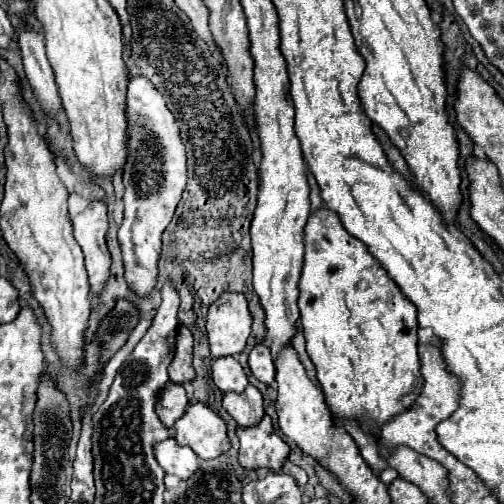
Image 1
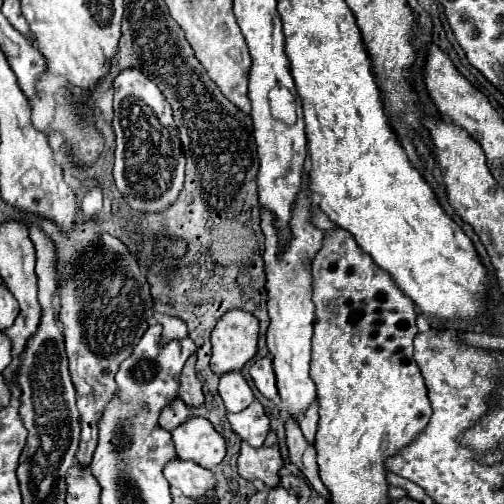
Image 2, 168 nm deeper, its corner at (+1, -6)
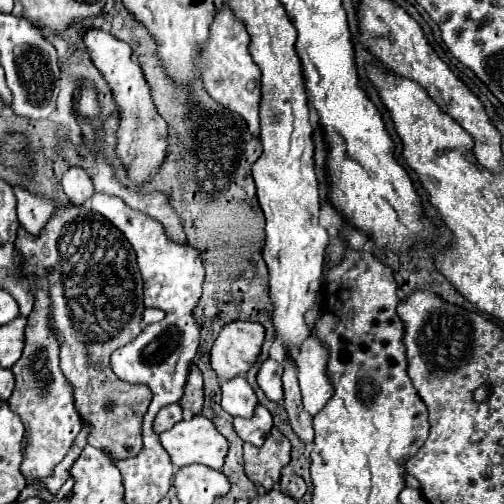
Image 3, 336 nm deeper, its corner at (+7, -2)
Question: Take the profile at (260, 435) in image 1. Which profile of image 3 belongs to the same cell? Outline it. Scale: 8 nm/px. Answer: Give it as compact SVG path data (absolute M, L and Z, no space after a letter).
M272 428L264 446L244 444L244 472L246 476L270 490L280 480L280 470L290 462L290 442L276 428Z

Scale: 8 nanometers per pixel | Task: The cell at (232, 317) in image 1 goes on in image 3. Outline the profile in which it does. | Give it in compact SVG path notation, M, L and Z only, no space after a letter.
M228 322L210 350L210 364L218 378L246 374L256 362L264 342L264 326L258 322Z

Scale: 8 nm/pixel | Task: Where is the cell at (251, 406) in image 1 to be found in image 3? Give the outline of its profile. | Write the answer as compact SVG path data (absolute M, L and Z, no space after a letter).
M262 404L256 406L252 418L240 418L240 416L234 418L234 430L238 432L238 436L254 446L264 444L270 428L272 428L272 416Z

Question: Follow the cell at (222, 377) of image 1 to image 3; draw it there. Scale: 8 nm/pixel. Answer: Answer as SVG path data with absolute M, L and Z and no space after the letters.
M236 376L222 382L222 408L230 416L250 418L256 402L256 394L244 376Z

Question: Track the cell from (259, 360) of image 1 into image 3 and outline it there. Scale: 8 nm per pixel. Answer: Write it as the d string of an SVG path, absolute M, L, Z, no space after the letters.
M268 358L260 364L258 376L256 376L262 392L274 402L282 400L282 372L284 372L284 368L276 360Z

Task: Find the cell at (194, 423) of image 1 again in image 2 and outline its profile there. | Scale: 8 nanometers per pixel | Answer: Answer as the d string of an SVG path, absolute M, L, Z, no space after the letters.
M194 416L174 428L172 440L180 460L192 460L202 468L214 468L226 456L224 438L202 416Z

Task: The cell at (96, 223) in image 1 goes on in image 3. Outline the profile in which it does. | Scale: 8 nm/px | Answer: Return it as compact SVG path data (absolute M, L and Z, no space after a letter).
M72 166L70 170L64 172L62 188L64 188L64 194L68 196L68 200L76 206L86 204L94 194L94 184L92 184L88 172L80 166Z

